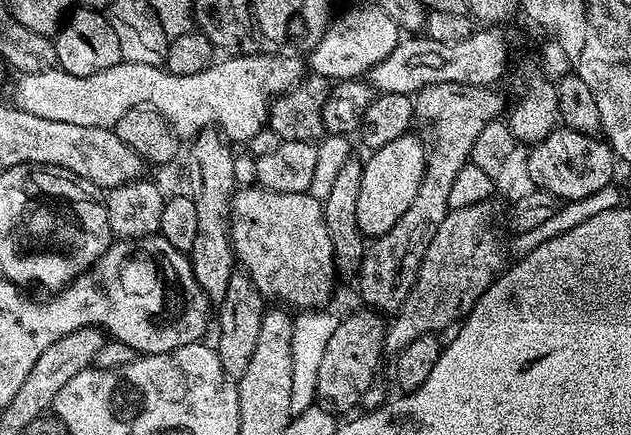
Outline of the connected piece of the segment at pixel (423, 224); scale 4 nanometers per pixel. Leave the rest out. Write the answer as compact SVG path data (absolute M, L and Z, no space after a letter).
M436 83L426 85L413 94L417 124L426 125L426 166L420 179L420 191L416 191L416 199L412 199L408 211L404 211L404 215L396 219L396 227L392 227L392 231L369 242L362 265L357 269L358 289L366 300L363 302L369 308L394 313L408 298L408 293L416 283L424 253L435 238L440 223L444 222L446 213L451 211L448 207L448 194L456 174L459 173L460 167L469 162L476 135L480 135L480 131L484 131L484 127L488 127L488 123L492 123L499 116L498 97L494 92L493 88L485 85Z

